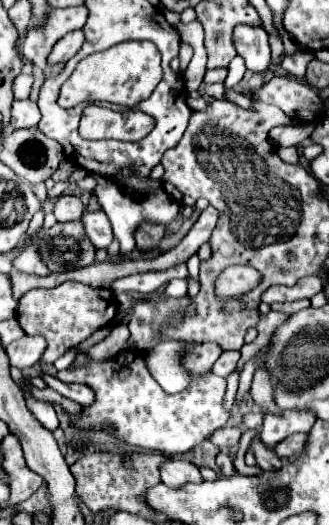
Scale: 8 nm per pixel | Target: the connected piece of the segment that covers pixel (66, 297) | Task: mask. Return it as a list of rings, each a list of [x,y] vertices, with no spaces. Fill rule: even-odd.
[[[66,281],[54,289],[32,289],[18,301],[16,319],[26,335],[42,335],[46,339],[46,351],[42,361],[54,363],[70,347],[78,345],[84,337],[90,337],[96,329],[114,321],[118,311],[116,297],[110,289],[92,289],[74,281]]]

